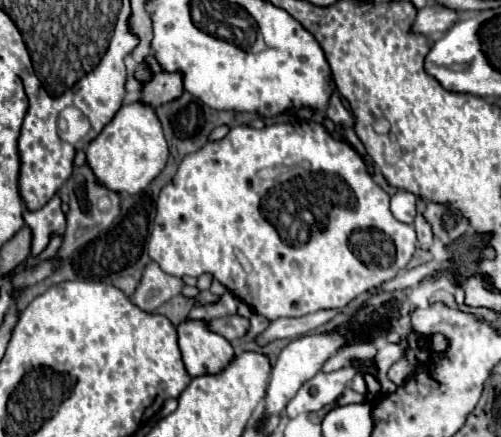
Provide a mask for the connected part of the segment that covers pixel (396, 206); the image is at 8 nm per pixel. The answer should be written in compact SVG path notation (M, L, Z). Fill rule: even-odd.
M399 190L395 196L391 196L391 212L397 220L413 224L415 218L415 196L407 190Z

